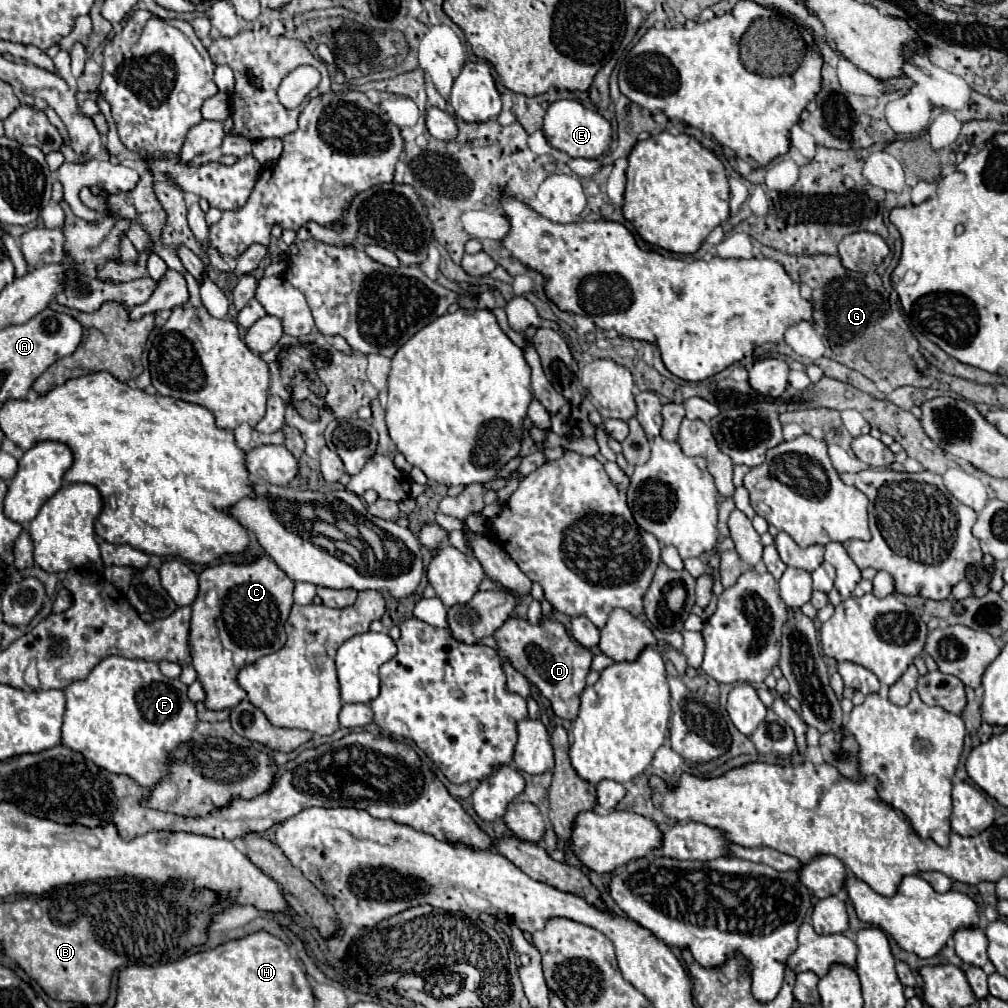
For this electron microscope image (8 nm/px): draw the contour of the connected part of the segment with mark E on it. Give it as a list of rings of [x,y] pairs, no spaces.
[[[556,100],[554,104],[550,104],[544,114],[542,130],[550,146],[558,148],[560,152],[566,152],[572,158],[598,158],[610,146],[612,140],[612,128],[608,120],[604,120],[598,112],[584,108],[576,100]]]

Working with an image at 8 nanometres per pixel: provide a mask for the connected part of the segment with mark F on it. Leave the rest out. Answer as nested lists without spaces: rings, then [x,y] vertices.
[[[122,656],[104,658],[84,680],[76,680],[64,688],[66,712],[62,724],[62,746],[80,752],[86,760],[112,772],[136,780],[140,786],[154,786],[164,774],[166,756],[180,744],[192,738],[196,730],[196,708],[186,696],[186,684],[164,678],[158,664],[144,660],[130,660]]]

